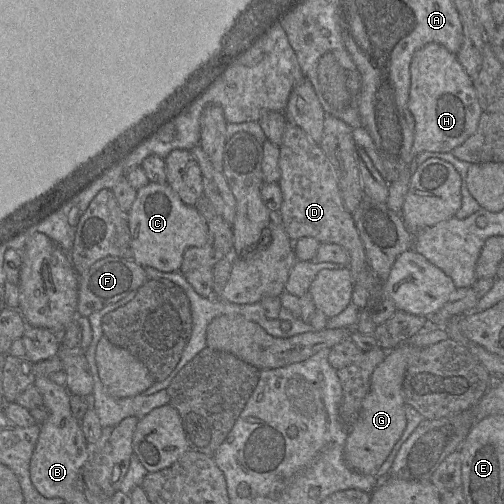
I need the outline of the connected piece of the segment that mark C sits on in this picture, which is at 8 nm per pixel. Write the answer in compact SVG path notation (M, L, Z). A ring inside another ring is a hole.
M149 182L137 190L136 199L128 212L133 260L139 265L162 272L180 270L184 252L190 247L203 247L208 241L208 226L195 208L186 205L167 184Z

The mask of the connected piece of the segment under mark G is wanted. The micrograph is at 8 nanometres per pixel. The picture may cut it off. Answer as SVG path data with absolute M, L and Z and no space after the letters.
M402 343L388 351L385 359L373 371L370 390L362 401L357 419L349 428L345 443L344 460L350 469L361 474L376 476L402 436L407 425L403 381L410 357L419 355L420 351L420 347Z

